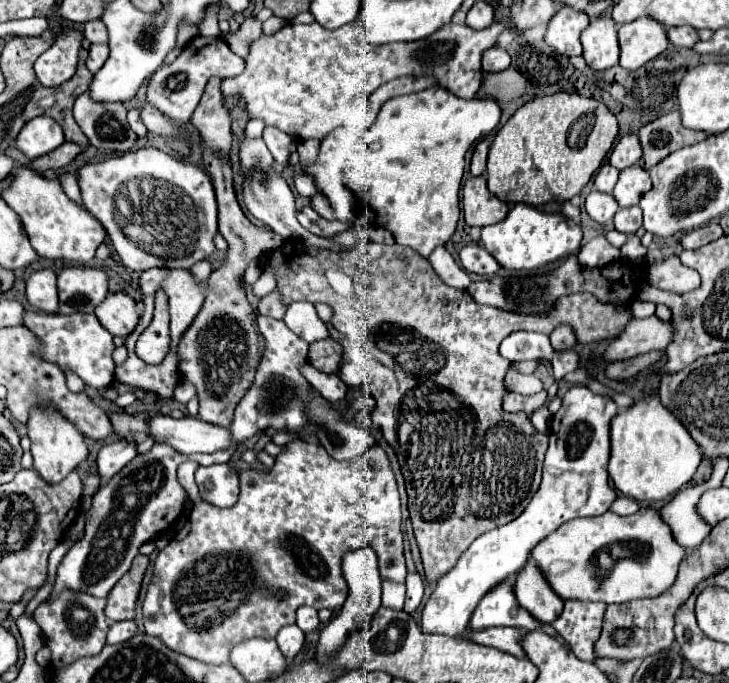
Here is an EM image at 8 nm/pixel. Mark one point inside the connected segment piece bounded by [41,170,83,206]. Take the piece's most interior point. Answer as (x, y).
(69, 183)

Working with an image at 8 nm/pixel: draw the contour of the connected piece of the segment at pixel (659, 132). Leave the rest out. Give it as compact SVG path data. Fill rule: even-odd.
M678 112L664 114L664 116L656 118L654 122L642 126L638 136L640 136L640 144L642 144L640 166L644 170L652 168L654 164L658 164L662 158L666 158L670 152L674 152L678 148L692 146L700 140L706 140L704 132L684 128Z

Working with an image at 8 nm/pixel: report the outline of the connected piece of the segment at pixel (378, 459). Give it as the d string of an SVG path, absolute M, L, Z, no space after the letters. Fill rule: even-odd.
M294 440L288 444L286 452L276 458L276 464L268 474L258 474L254 470L238 472L240 498L228 510L218 510L216 506L199 502L194 476L198 466L188 460L178 467L178 481L195 500L194 510L184 528L164 550L160 550L154 562L154 578L142 604L146 634L158 636L174 652L206 664L224 664L228 662L232 646L238 642L254 636L274 638L282 626L294 624L294 614L304 604L316 610L336 610L344 604L348 594L348 586L340 574L342 556L364 544L376 548L382 578L404 582L406 562L400 528L400 494L386 452L380 446L374 446L374 450L358 462L338 462L330 458L321 445Z

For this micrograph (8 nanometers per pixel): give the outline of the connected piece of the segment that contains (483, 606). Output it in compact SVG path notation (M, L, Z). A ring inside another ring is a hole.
M508 578L500 582L482 602L476 606L470 626L474 630L490 628L490 626L512 626L526 630L540 630L544 622L536 620L528 610L524 610L514 594L514 582Z

